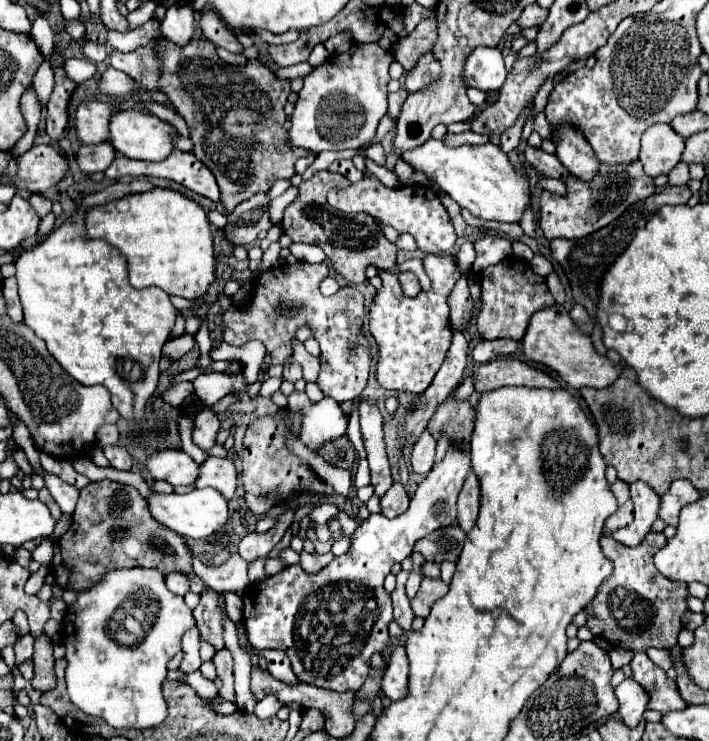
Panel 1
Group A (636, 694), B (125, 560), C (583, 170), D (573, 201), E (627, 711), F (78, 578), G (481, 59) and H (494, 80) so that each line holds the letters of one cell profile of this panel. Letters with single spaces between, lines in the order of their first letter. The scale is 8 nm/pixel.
A E
B F
C
D
G H

